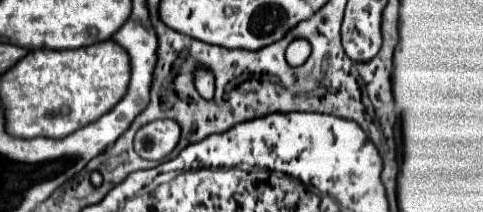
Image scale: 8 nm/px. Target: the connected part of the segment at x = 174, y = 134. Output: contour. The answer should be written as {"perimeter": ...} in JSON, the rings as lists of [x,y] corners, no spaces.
{"perimeter":[[[159,119],[137,131],[135,151],[143,159],[160,161],[175,149],[180,137],[180,126],[171,127],[169,119]]]}

